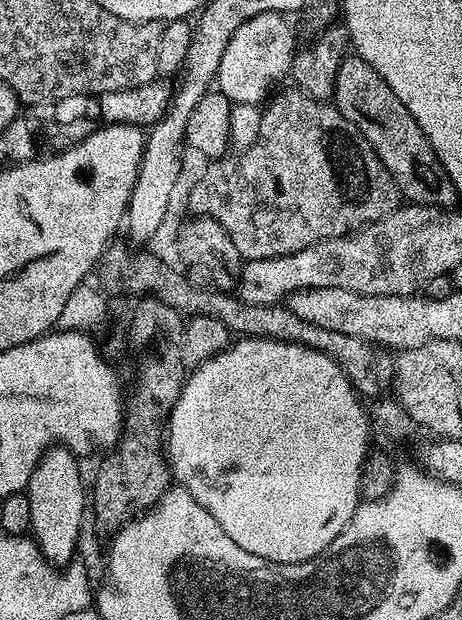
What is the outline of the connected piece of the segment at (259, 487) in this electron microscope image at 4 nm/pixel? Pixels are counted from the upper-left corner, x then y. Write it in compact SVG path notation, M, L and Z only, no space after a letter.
M237 337L225 350L195 367L184 379L182 392L166 419L166 457L173 479L186 492L190 492L190 496L194 496L194 500L198 500L198 504L202 504L202 508L206 508L206 512L210 512L210 516L218 520L218 524L222 524L222 532L226 532L226 536L230 536L230 540L234 540L238 548L246 548L246 552L264 558L267 562L294 564L310 560L322 553L339 536L362 501L360 474L364 470L364 459L370 453L368 441L372 438L374 426L370 421L369 411L366 408L364 411L360 402L364 403L361 395L330 356L298 343Z

